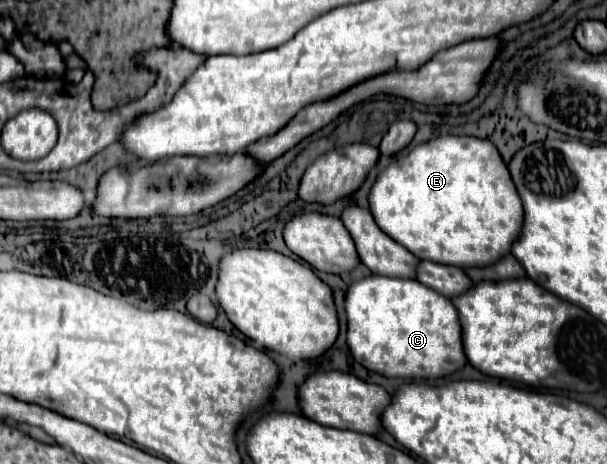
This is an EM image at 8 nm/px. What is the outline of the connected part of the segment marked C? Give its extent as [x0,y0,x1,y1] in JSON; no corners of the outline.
[344,276,466,378]

